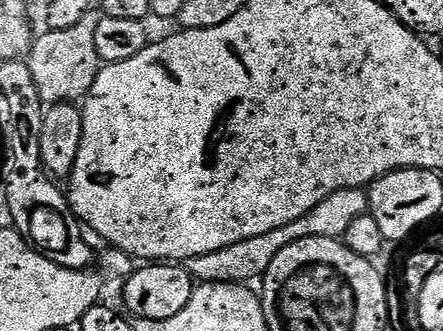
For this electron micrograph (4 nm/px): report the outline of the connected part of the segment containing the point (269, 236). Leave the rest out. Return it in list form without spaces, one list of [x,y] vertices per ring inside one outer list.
[[[358,187],[340,189],[337,193],[327,197],[321,205],[317,205],[317,209],[305,213],[305,217],[301,217],[289,225],[281,225],[281,229],[273,229],[273,233],[261,233],[261,237],[249,237],[249,241],[237,241],[237,245],[229,245],[225,249],[217,249],[217,253],[205,253],[201,257],[193,257],[189,260],[191,278],[199,283],[246,284],[251,281],[247,279],[258,280],[267,272],[269,265],[273,265],[273,257],[277,257],[277,253],[281,253],[281,249],[287,248],[288,245],[293,245],[293,241],[301,241],[305,237],[329,237],[330,239],[342,240],[346,236],[349,225],[353,225],[353,221],[357,221],[359,216],[366,214],[369,210],[370,196],[366,190]]]

